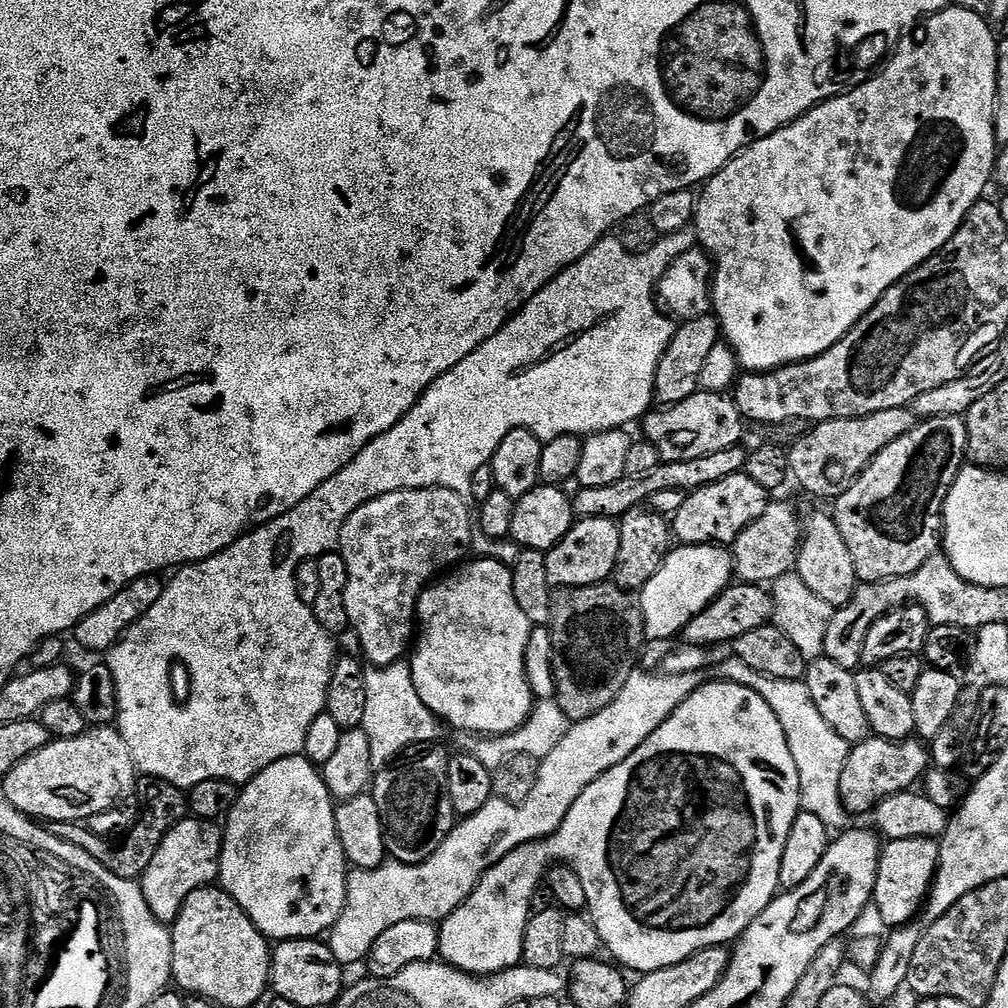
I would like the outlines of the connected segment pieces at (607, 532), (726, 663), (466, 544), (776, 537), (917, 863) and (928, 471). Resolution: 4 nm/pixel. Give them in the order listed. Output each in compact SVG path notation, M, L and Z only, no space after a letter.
M606 518L577 519L572 529L546 554L546 578L553 589L581 588L605 583L615 573L618 562L618 538L620 525Z
M728 654L717 666L716 672L723 683L746 686L754 694L758 694L766 702L766 706L774 710L774 718L782 722L790 754L794 754L794 766L798 766L801 809L822 818L829 830L847 829L850 814L840 802L840 778L850 746L842 738L838 738L838 734L830 730L826 718L818 714L818 706L814 706L814 698L810 698L810 690L804 685L804 681L770 678L758 670L750 670L750 666L746 666L746 662L742 662L742 658L735 654Z
M415 488L394 494L382 494L382 498L366 502L366 506L354 510L354 514L346 518L338 545L340 557L346 562L348 575L344 595L346 614L351 631L356 631L356 636L360 639L359 651L369 665L377 668L388 667L405 659L414 640L416 603L420 601L420 595L437 573L459 565L467 557L464 555L469 555L474 539L474 516L473 513L472 516L468 513L468 504L469 501L454 490Z
M770 502L766 506L766 514L758 518L758 522L750 522L742 534L731 545L734 572L745 584L767 585L780 575L793 571L796 553L800 551L802 539L802 520L788 504Z
M902 838L887 841L881 847L876 885L872 891L874 909L889 929L895 930L904 924L911 924L919 917L932 881L936 879L936 867L940 857L939 839Z
M939 416L938 418L930 418L929 420L921 419L917 423L916 428L906 434L902 434L902 438L898 438L898 442L890 442L890 446L886 446L886 450L882 450L882 454L875 456L866 466L864 472L860 473L855 480L849 483L844 493L836 497L834 501L834 507L836 507L834 519L838 530L842 532L842 539L846 542L846 547L850 549L850 558L854 558L854 570L856 571L857 581L873 584L879 580L889 580L890 578L905 576L906 574L914 574L914 570L918 570L918 566L922 566L922 562L926 562L931 556L937 555L941 551L946 494L950 490L950 486L954 482L954 478L959 474L961 468L965 467L967 451L968 425L965 417Z

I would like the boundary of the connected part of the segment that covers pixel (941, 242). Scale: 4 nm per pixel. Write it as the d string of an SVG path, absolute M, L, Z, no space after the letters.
M949 6L935 12L923 21L920 40L901 39L887 57L883 65L885 68L881 72L879 69L865 84L823 100L794 123L766 138L755 140L703 185L704 193L699 193L696 202L694 231L699 247L708 253L714 265L712 312L719 321L723 339L744 372L769 372L830 350L830 346L837 344L880 301L890 286L897 284L942 246L946 246L958 226L962 226L966 214L987 193L984 191L988 183L993 183L998 155L994 134L998 36L992 33L993 25L985 20L972 8Z

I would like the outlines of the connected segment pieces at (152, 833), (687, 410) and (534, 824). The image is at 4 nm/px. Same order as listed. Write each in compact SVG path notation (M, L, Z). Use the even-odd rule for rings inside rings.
M163 782L155 785L156 792L152 792L144 800L144 809L140 812L140 817L136 820L136 825L125 834L124 840L115 844L112 840L103 840L100 836L95 836L83 823L77 822L54 822L47 821L46 827L54 838L62 838L62 842L70 842L70 846L79 846L81 850L86 850L90 854L93 862L106 866L110 874L118 874L118 878L139 881L143 876L146 866L150 866L150 858L158 850L162 838L173 828L179 820L185 819L189 815L188 797L185 789L175 788L173 784Z
M697 391L677 404L657 407L643 417L643 439L649 440L658 450L661 461L682 462L702 458L717 450L730 450L741 443L746 421L738 410L735 399L722 392ZM657 411L657 412L656 412Z
M634 670L630 674L630 678L626 678L626 686L622 686L622 690L618 690L618 698L614 698L614 702L610 702L610 706L606 706L606 710L598 710L598 714L594 714L585 720L577 720L569 727L568 733L562 738L562 742L558 742L558 746L554 746L554 750L550 750L550 754L540 761L540 769L538 770L538 778L534 782L534 790L530 790L530 798L526 798L521 804L507 804L505 800L497 800L493 798L490 802L486 802L486 806L482 806L482 810L478 810L473 816L465 816L452 829L452 833L448 835L442 842L442 846L438 846L438 850L430 858L426 858L420 864L400 864L397 860L389 859L387 862L380 864L376 868L357 868L348 873L348 893L346 894L346 902L342 914L338 918L338 922L330 929L326 936L328 948L334 954L334 958L341 966L349 966L348 964L356 964L367 961L368 951L374 946L374 942L379 938L384 931L390 926L398 926L398 922L406 922L407 920L426 920L429 922L443 922L451 912L462 902L466 902L466 898L471 894L477 882L485 872L490 871L498 862L502 862L502 858L506 858L506 854L510 854L510 850L514 850L518 846L528 844L531 840L542 840L556 833L558 826L562 826L562 822L566 818L566 814L570 814L581 803L580 795L587 793L599 776L606 774L614 766L618 766L618 762L626 762L626 758L630 758L630 754L634 754L634 750L638 750L638 746L642 746L642 742L646 742L646 738L650 738L650 734L654 734L654 730L658 730L658 726L662 726L662 722L666 722L666 718L670 718L670 714L674 714L674 710L678 710L678 706L682 706L682 702L686 702L690 698L690 694L700 691L701 686L706 682L706 676L703 671L694 673L678 673L676 675L661 674L656 672L640 672Z

